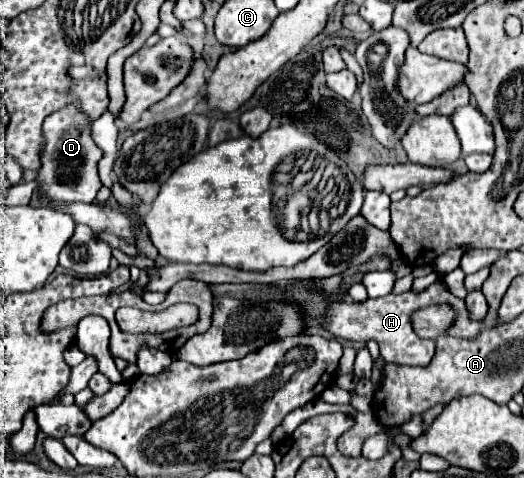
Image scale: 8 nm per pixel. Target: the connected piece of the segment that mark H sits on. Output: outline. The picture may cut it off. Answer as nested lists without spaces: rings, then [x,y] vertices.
[[[434,282],[432,286],[428,286],[424,292],[420,294],[412,294],[412,292],[404,292],[404,294],[388,294],[384,298],[376,298],[376,300],[364,300],[364,302],[332,302],[330,308],[324,314],[324,322],[322,328],[326,332],[330,332],[336,338],[342,340],[350,340],[350,342],[368,342],[368,340],[376,340],[380,344],[380,354],[386,362],[396,362],[396,364],[412,364],[412,366],[426,366],[430,364],[432,356],[434,356],[434,340],[428,338],[420,338],[414,328],[412,328],[412,316],[414,312],[426,308],[426,306],[434,306],[434,304],[450,304],[456,312],[454,322],[448,326],[448,336],[456,336],[456,338],[474,338],[478,334],[478,330],[482,328],[482,322],[472,322],[468,318],[468,310],[464,306],[464,300],[452,296],[442,282]]]

